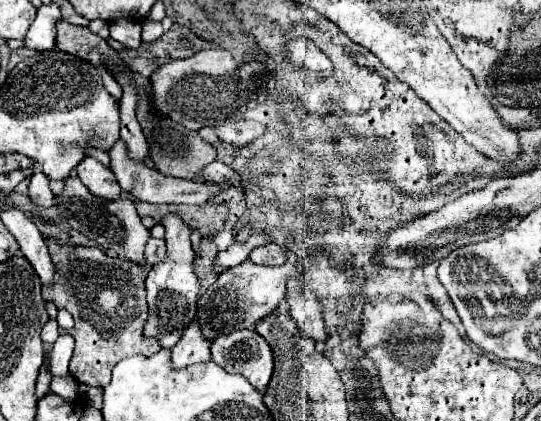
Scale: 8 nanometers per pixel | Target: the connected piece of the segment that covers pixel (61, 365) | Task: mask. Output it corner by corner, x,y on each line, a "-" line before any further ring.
64,333
56,339
52,351
50,351
50,373
52,375
68,375
68,361
72,357
75,341
72,335

